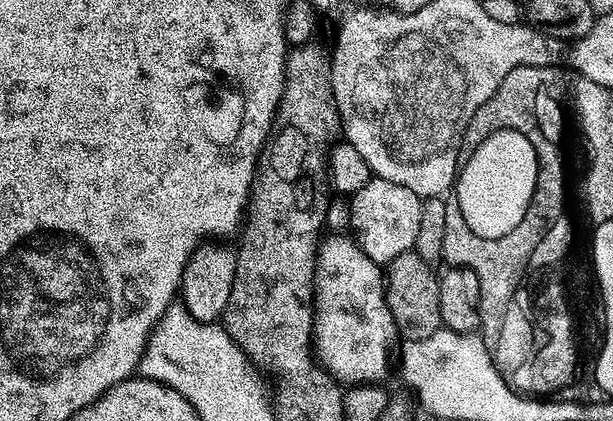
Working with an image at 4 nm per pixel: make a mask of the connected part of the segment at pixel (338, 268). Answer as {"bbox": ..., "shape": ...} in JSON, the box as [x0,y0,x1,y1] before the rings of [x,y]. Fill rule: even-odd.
{"bbox":[314,236,398,385],"shape":[[[332,236],[328,240],[327,237],[318,249],[314,285],[314,348],[324,359],[323,367],[345,385],[380,382],[388,372],[388,355],[391,352],[393,355],[398,333],[386,306],[384,278],[381,265],[369,259],[355,239]]]}

